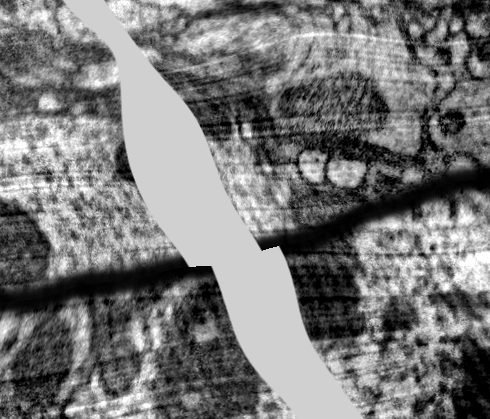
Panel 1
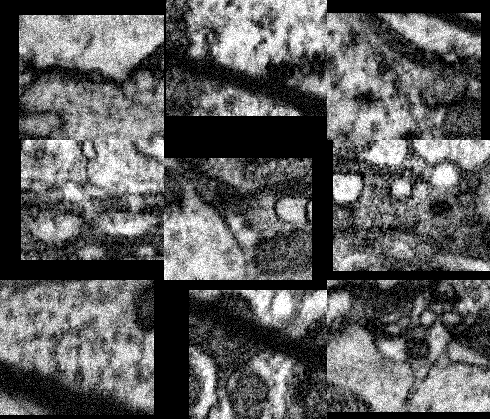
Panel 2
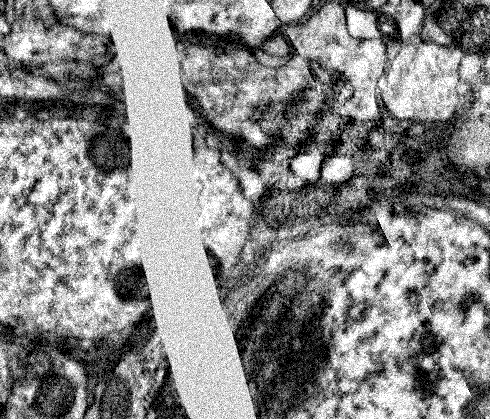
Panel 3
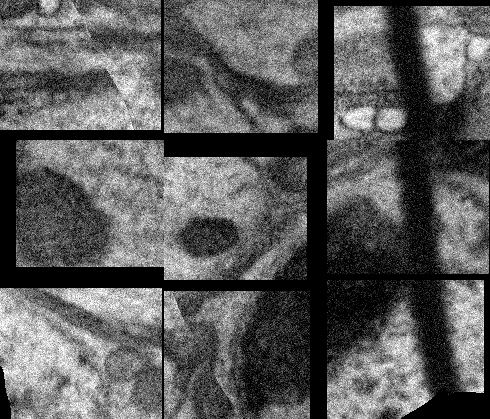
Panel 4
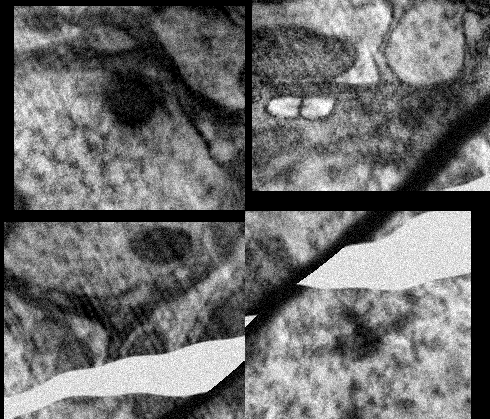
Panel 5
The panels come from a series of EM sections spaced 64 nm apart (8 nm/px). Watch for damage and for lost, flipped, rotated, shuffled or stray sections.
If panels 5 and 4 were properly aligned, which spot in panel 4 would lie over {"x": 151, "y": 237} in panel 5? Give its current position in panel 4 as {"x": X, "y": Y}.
{"x": 189, "y": 229}

